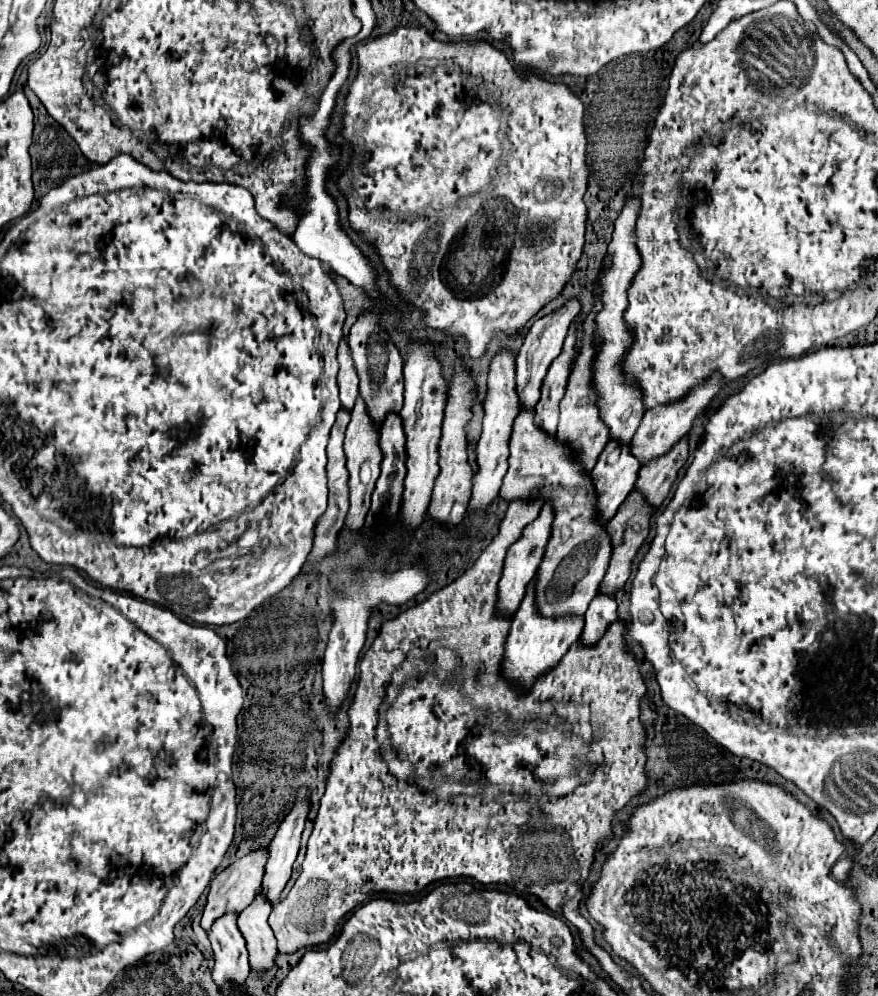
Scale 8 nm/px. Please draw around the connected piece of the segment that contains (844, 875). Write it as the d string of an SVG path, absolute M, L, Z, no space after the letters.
M841 858L835 866L833 866L833 876L841 882L849 882L849 876L851 876L851 870L853 870L853 858Z

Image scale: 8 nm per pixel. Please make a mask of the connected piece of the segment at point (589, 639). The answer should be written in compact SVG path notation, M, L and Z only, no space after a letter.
M599 592L599 596L595 596L595 600L591 600L591 604L585 612L585 628L581 634L581 642L587 646L595 644L607 630L607 624L611 624L611 620L615 620L615 618L617 618L615 596Z

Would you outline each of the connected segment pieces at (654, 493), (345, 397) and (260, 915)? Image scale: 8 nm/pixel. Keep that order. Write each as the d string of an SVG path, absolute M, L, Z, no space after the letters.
M681 438L677 444L673 444L671 452L647 462L639 472L639 484L637 490L643 492L649 504L661 506L667 498L681 466L687 462L689 456L689 438Z
M343 338L339 342L339 398L341 398L341 406L351 410L355 404L355 398L359 394L359 376L355 372L355 364L351 358L351 348L347 344L347 340Z
M263 892L255 894L255 900L239 914L239 928L247 940L249 964L253 970L267 970L273 966L277 954L277 940L269 926L269 914L273 904Z

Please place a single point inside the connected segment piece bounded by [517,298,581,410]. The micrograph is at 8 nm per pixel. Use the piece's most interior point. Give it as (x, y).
(543, 342)

